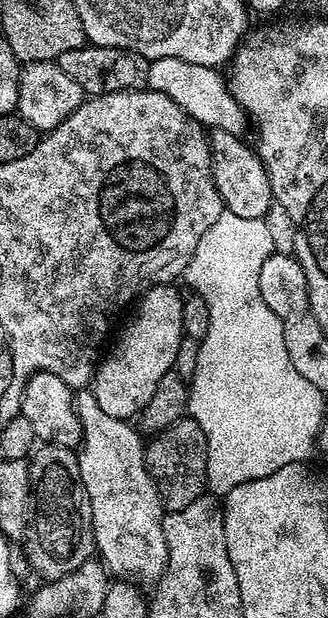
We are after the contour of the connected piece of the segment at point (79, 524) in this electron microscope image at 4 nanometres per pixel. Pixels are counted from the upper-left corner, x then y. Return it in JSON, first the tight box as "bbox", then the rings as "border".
{"bbox":[22,444,94,579],"border":[[[40,444],[35,447],[28,467],[32,481],[32,501],[30,503],[30,521],[28,532],[22,543],[22,549],[28,553],[28,562],[41,574],[41,579],[61,578],[77,570],[94,554],[92,540],[92,509],[86,496],[86,488],[80,475],[80,460],[75,449],[67,446],[49,446]]]}

